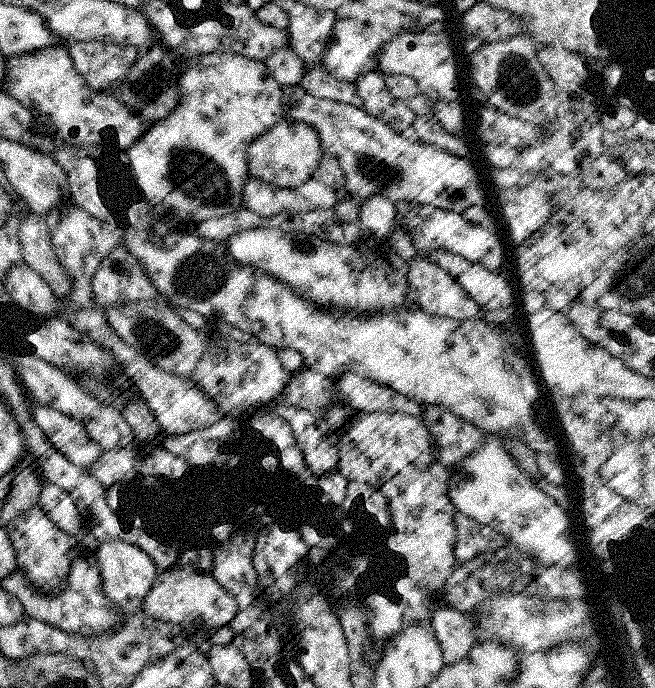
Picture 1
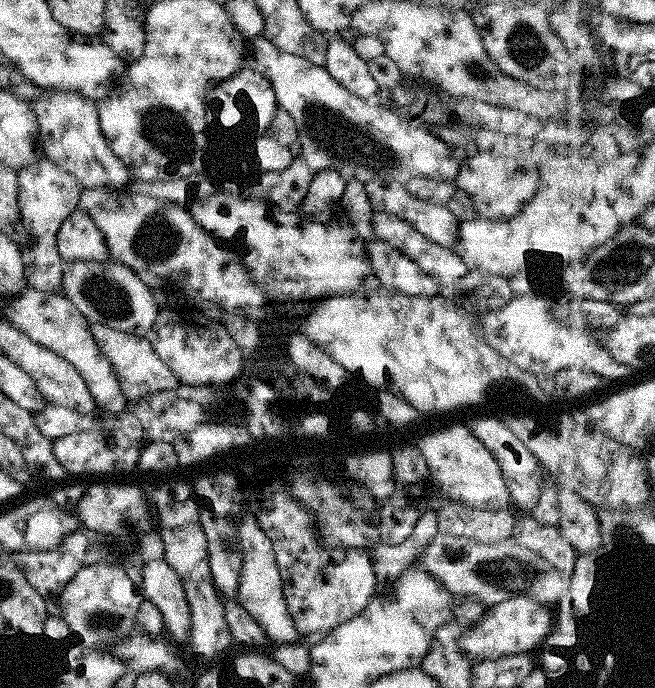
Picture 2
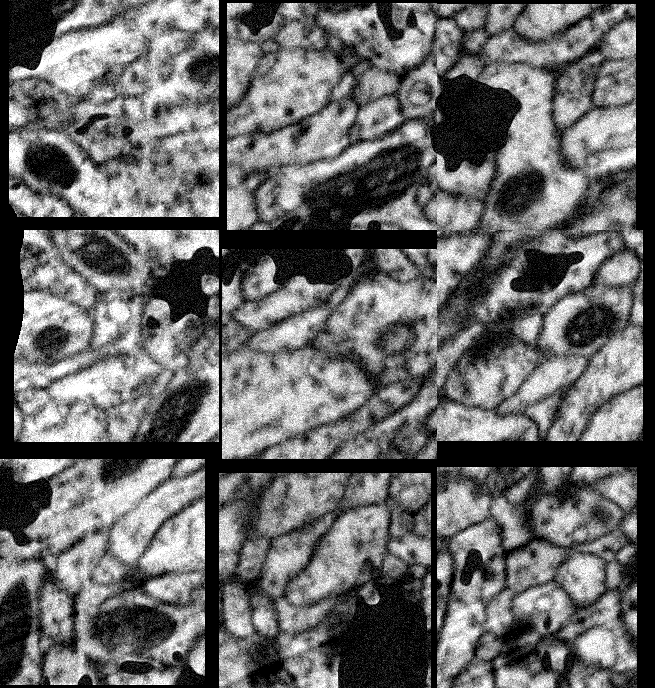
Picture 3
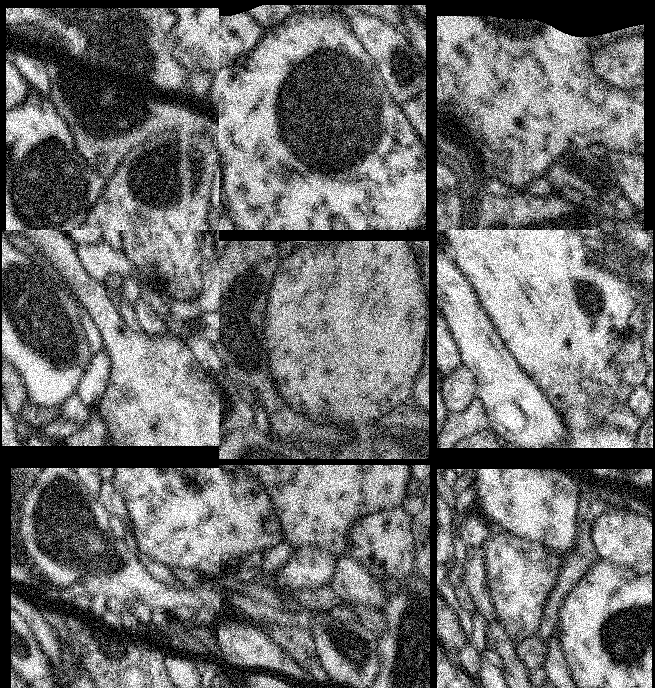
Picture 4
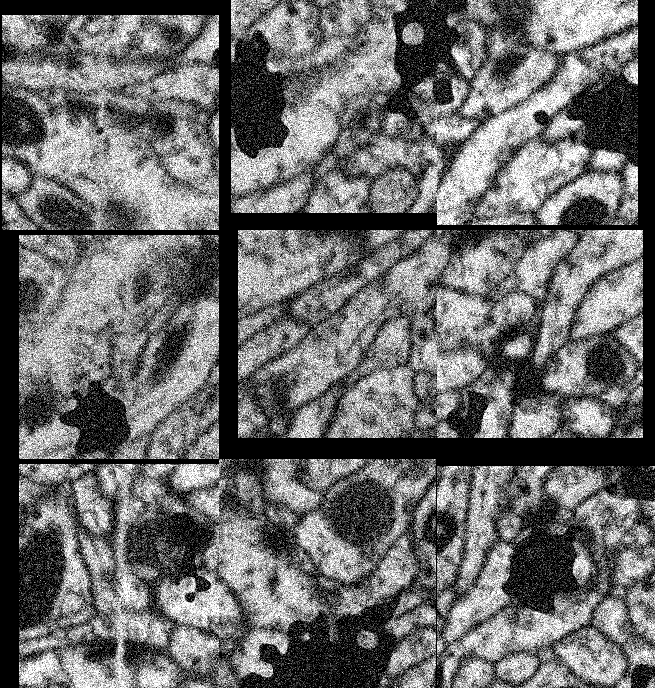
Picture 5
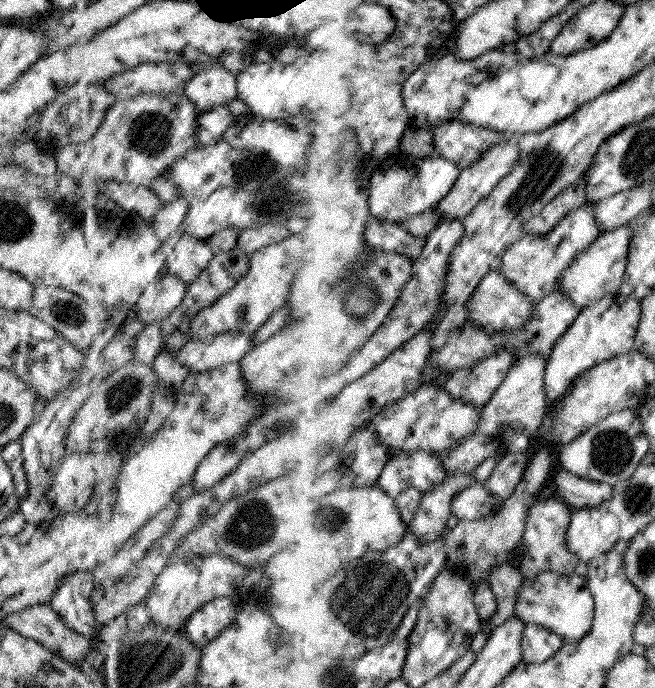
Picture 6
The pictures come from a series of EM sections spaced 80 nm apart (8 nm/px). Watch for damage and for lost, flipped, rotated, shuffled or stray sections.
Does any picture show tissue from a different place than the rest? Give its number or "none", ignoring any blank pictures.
4

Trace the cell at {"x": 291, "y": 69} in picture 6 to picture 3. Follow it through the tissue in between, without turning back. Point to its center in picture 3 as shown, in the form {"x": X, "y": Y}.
{"x": 374, "y": 84}

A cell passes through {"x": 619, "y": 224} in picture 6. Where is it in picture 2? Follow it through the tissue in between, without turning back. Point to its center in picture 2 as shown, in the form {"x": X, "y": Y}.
{"x": 76, "y": 239}

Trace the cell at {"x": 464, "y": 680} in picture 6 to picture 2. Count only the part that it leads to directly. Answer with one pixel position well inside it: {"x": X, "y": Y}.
{"x": 160, "y": 587}

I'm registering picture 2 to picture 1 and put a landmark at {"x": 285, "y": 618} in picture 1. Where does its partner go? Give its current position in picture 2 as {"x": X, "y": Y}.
{"x": 216, "y": 535}

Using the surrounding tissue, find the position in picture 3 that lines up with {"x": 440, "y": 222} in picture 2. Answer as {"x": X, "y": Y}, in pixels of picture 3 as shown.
{"x": 268, "y": 269}

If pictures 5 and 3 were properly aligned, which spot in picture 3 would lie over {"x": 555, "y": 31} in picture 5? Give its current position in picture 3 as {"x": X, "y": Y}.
{"x": 572, "y": 159}

